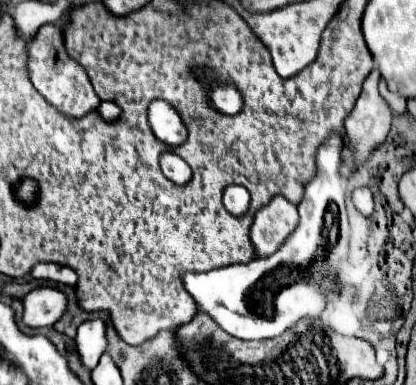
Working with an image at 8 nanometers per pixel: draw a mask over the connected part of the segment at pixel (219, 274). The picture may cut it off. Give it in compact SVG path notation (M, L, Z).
M337 132L331 134L317 148L317 172L307 182L303 200L299 202L301 222L295 228L295 232L287 238L287 242L271 258L259 258L247 264L231 264L225 268L203 272L203 274L193 274L193 272L181 274L183 286L187 294L195 298L199 312L205 312L227 334L241 340L275 338L283 334L285 330L289 330L301 318L315 318L325 308L327 298L321 294L319 282L323 280L323 276L329 274L329 270L335 270L341 264L345 264L347 254L349 254L349 222L347 222L347 210L345 210L345 192L343 192L341 174L339 174L341 148L343 148L343 138Z

